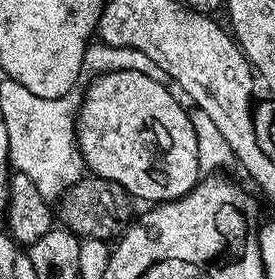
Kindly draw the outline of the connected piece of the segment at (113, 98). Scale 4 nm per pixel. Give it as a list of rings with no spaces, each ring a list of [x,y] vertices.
[[[116,70],[108,73],[103,73],[91,79],[92,87],[88,91],[83,91],[83,102],[78,107],[76,115],[76,142],[80,145],[81,156],[84,158],[85,167],[95,177],[105,178],[111,182],[122,184],[122,188],[126,188],[133,199],[139,200],[140,198],[144,204],[159,204],[162,202],[170,202],[175,198],[180,198],[186,192],[190,192],[196,187],[197,182],[202,177],[202,171],[198,164],[198,140],[194,140],[194,128],[192,127],[192,120],[189,111],[183,110],[180,107],[180,102],[171,94],[169,87],[158,80],[152,80],[150,76],[144,76],[141,72],[134,70]]]

